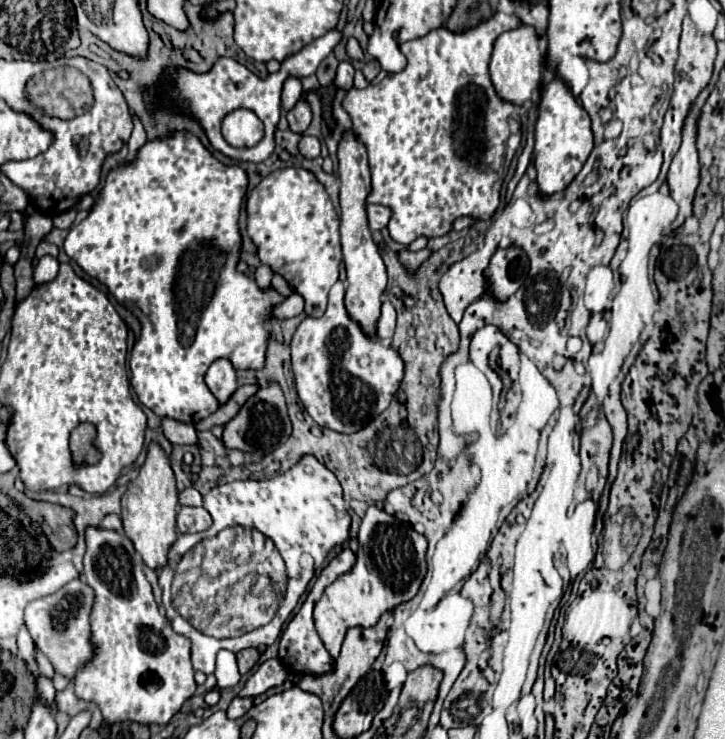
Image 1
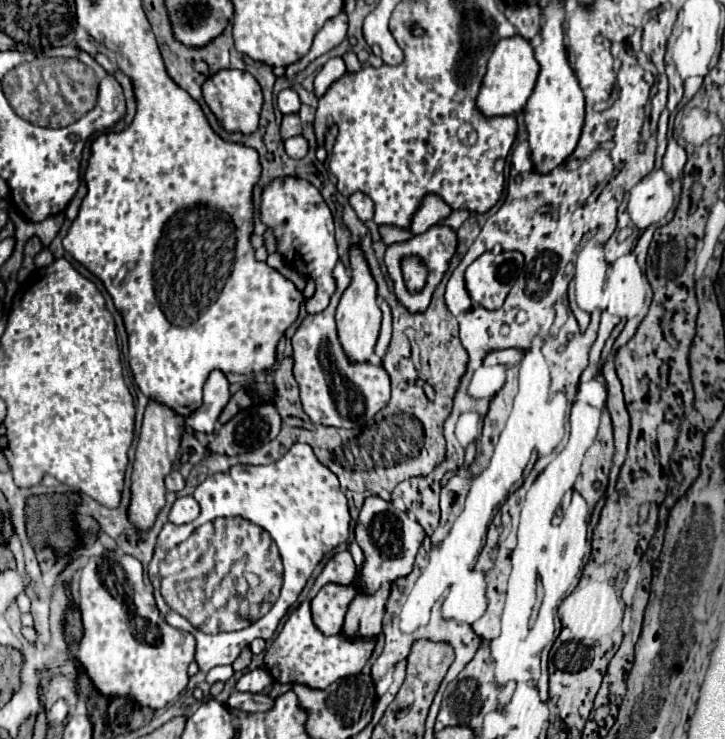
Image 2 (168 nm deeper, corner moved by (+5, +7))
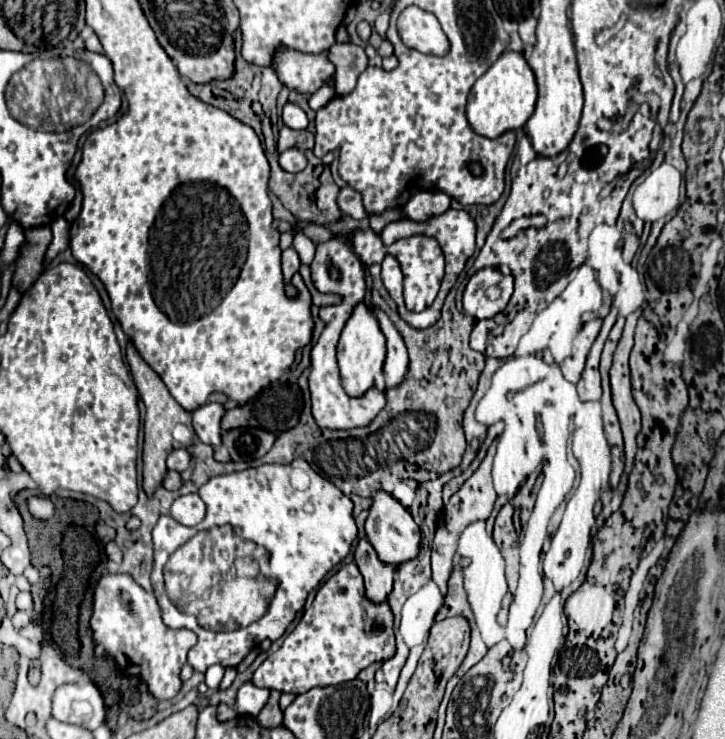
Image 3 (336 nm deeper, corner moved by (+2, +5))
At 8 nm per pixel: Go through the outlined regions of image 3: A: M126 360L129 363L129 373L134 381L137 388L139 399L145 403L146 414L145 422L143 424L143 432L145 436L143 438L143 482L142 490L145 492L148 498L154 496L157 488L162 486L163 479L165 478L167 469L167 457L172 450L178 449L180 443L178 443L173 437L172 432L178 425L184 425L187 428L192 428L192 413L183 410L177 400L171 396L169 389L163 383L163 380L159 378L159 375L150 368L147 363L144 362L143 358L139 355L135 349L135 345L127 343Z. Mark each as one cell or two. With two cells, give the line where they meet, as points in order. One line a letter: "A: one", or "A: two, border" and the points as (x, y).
A: one

